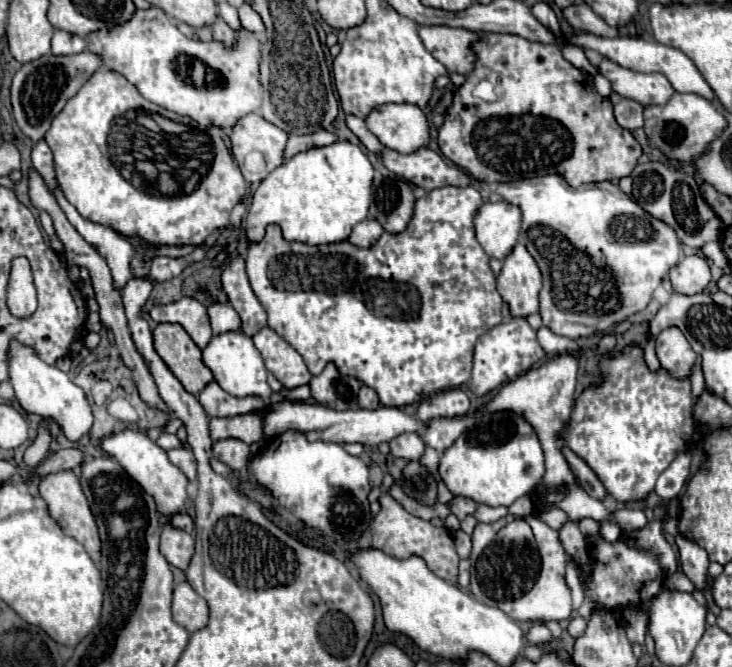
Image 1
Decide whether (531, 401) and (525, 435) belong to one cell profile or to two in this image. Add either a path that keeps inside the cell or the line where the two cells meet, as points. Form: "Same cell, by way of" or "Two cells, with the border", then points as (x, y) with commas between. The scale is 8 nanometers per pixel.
Two cells, with the border (486, 412), (510, 410), (525, 417), (526, 421), (532, 425), (534, 431), (538, 434), (545, 457), (545, 475), (538, 489)

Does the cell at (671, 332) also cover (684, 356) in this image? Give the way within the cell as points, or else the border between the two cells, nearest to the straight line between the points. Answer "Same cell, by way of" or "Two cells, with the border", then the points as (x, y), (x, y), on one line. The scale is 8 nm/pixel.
Same cell, by way of (672, 347)

